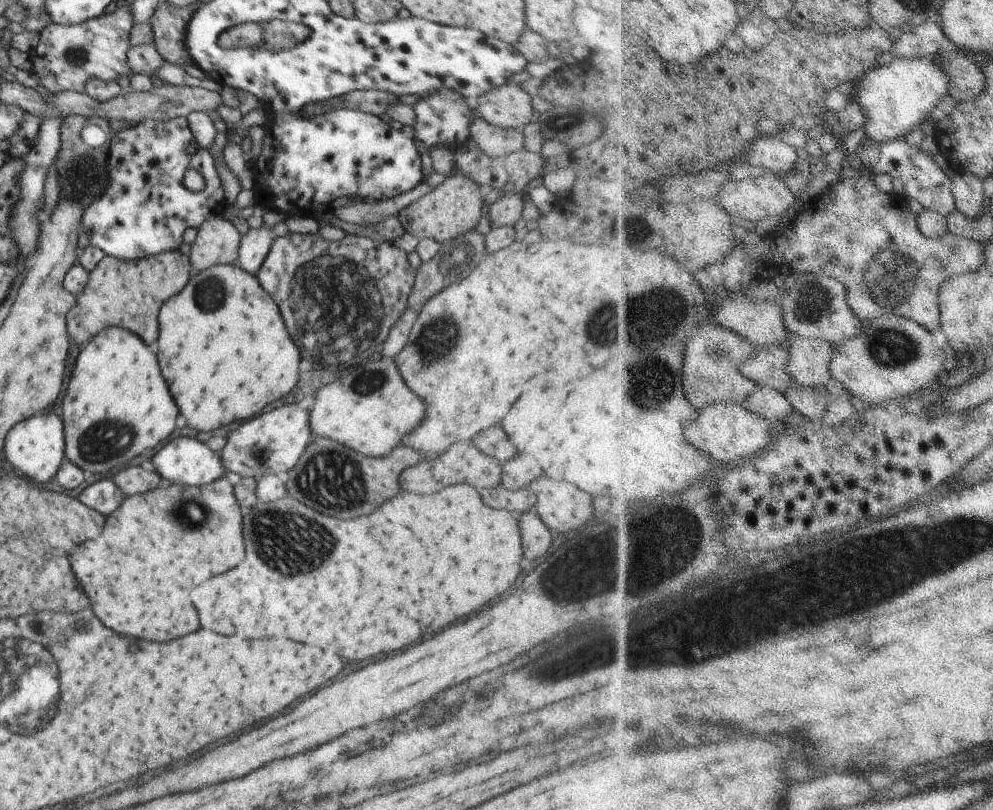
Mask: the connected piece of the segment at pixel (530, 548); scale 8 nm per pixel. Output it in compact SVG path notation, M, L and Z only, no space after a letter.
M526 512L520 518L520 532L522 532L524 556L528 560L544 556L548 548L552 546L552 532L546 528L546 524L536 514Z

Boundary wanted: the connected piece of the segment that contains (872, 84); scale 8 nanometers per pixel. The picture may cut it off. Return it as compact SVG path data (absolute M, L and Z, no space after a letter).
M898 58L883 67L876 66L868 71L858 82L858 91L855 99L868 115L869 121L864 127L867 138L878 142L891 143L898 139L905 139L914 130L920 130L922 124L932 116L936 106L949 94L952 77L937 64L936 60L930 58Z

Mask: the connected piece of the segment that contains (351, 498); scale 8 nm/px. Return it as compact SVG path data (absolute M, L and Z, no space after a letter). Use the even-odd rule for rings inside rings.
M313 434L311 438L294 470L288 472L288 494L312 510L340 520L368 516L390 496L396 496L396 492L400 492L402 471L416 466L420 458L416 450L402 444L394 447L386 456L370 458L352 448L340 446L339 442L328 437Z

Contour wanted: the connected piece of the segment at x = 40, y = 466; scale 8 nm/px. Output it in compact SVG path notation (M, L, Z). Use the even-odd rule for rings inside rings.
M36 414L18 422L6 436L4 456L6 460L26 474L28 478L44 484L55 478L55 474L65 459L65 440L62 420L56 414Z

